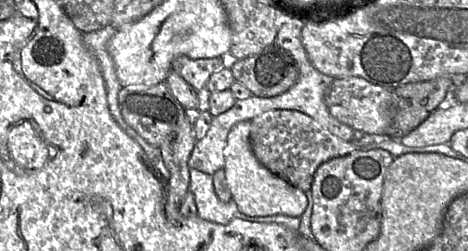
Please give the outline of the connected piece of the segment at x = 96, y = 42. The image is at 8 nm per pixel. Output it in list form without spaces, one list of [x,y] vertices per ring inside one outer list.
[[[107,25],[96,31],[82,33],[83,42],[88,51],[96,58],[96,54],[100,59],[102,68],[110,87],[110,105],[111,111],[117,124],[123,129],[128,125],[122,117],[119,103],[118,93],[122,86],[116,76],[114,62],[107,50],[107,44],[116,33],[117,28]]]

